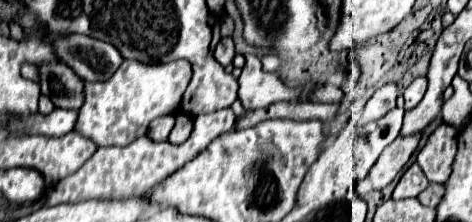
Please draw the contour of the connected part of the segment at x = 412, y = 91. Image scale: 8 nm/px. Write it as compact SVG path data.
M416 78L406 90L404 90L404 110L412 110L420 104L420 100L424 98L424 92L426 92L426 78Z

